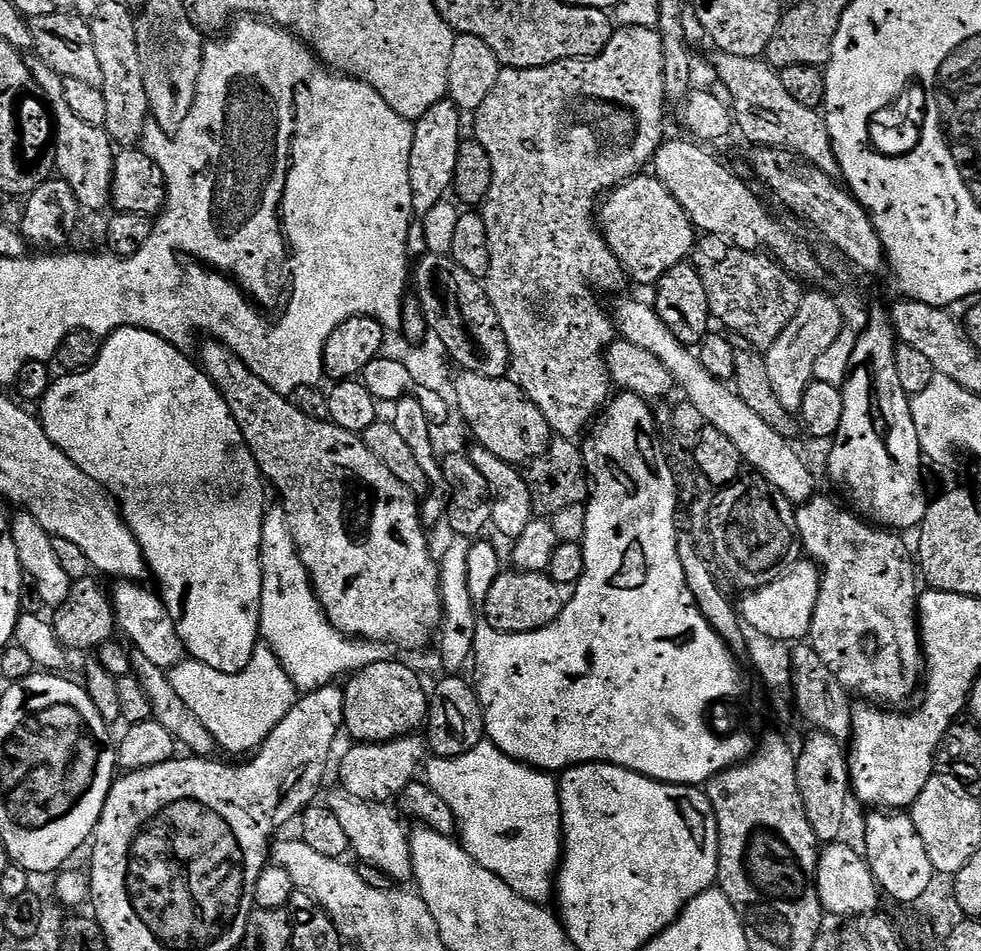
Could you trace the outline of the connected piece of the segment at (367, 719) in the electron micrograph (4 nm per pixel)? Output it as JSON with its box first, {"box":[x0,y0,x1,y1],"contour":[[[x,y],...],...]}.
{"box":[343,658,428,744],"contour":[[[385,658],[366,666],[355,673],[343,685],[344,689],[344,727],[350,730],[356,742],[361,744],[385,744],[403,736],[419,733],[424,719],[428,716],[428,692],[424,689],[421,673],[407,663],[399,664],[396,660]]]}

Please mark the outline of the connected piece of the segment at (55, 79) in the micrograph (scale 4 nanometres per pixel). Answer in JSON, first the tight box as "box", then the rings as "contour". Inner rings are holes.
{"box":[28,58,118,213],"contour":[[[39,58],[29,59],[28,68],[32,72],[33,81],[43,90],[44,97],[49,102],[51,115],[56,115],[56,172],[68,183],[85,213],[109,211],[112,203],[112,175],[118,155],[117,145],[104,128],[95,128],[82,122],[82,118],[78,118],[78,114],[70,110],[68,95],[64,92],[63,76],[58,75]]]}

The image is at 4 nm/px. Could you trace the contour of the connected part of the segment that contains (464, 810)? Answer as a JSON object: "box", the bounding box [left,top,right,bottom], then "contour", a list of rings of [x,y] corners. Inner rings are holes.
{"box":[426,738,562,906],"contour":[[[484,738],[480,744],[474,746],[469,753],[462,754],[461,757],[454,758],[432,758],[427,761],[426,772],[428,768],[428,783],[441,798],[444,799],[450,810],[454,810],[454,818],[458,822],[458,840],[459,843],[470,854],[470,858],[474,858],[474,862],[478,862],[478,866],[482,866],[486,870],[490,870],[490,874],[494,874],[498,878],[502,878],[502,882],[506,882],[506,886],[510,886],[510,890],[514,890],[514,894],[518,894],[522,898],[526,898],[530,902],[544,906],[553,899],[554,885],[556,882],[556,873],[560,866],[560,857],[562,855],[562,817],[560,815],[560,785],[555,775],[542,772],[538,768],[530,768],[526,764],[520,764],[517,760],[512,760],[506,754],[502,754],[502,750],[498,750],[498,746],[494,746],[492,741]]]}

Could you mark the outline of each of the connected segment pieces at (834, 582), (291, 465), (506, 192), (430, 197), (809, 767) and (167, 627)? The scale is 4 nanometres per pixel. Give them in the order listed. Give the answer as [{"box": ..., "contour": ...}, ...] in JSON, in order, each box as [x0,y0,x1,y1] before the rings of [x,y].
[{"box":[796,494,925,706],"contour":[[[823,494],[813,496],[807,504],[801,504],[796,508],[796,525],[798,526],[803,555],[811,563],[815,564],[822,573],[818,602],[812,615],[812,630],[810,633],[812,649],[816,651],[818,658],[822,658],[822,662],[826,662],[826,666],[830,668],[830,674],[834,674],[834,678],[838,678],[838,682],[842,682],[842,686],[848,689],[849,693],[856,695],[857,692],[860,698],[876,706],[900,706],[896,704],[906,703],[915,694],[916,687],[918,687],[918,692],[922,684],[922,677],[925,675],[924,649],[920,642],[920,622],[918,619],[918,587],[916,588],[916,576],[918,580],[918,572],[914,567],[913,557],[912,560],[908,557],[907,546],[896,537],[899,535],[893,534],[888,530],[881,530],[861,520],[859,516],[853,514],[851,511],[845,510],[843,512],[834,501],[827,500]]]},{"box":[198,338,444,650],"contour":[[[211,338],[203,342],[204,345],[199,345],[198,363],[222,394],[226,406],[230,406],[230,414],[234,414],[234,422],[238,422],[238,430],[242,430],[242,438],[246,438],[265,481],[280,491],[279,503],[288,519],[290,534],[328,621],[339,632],[353,638],[385,646],[409,644],[416,648],[412,650],[428,646],[423,644],[430,643],[432,635],[433,640],[437,635],[444,608],[440,596],[440,565],[437,557],[432,557],[417,497],[366,450],[357,433],[342,430],[328,420],[308,417],[289,397],[266,386],[231,348]]]},{"box":[475,27,666,440],"contour":[[[617,27],[612,40],[598,56],[588,60],[563,60],[541,68],[506,68],[501,67],[498,82],[494,82],[494,90],[486,97],[486,102],[475,113],[477,116],[476,140],[490,154],[490,163],[494,165],[494,182],[490,186],[490,194],[482,205],[482,215],[486,222],[486,238],[490,242],[490,266],[488,275],[482,283],[494,311],[498,314],[502,330],[505,331],[511,356],[510,376],[519,388],[542,410],[542,418],[546,418],[553,433],[561,440],[576,440],[585,435],[586,429],[601,415],[602,409],[609,403],[608,388],[610,377],[606,353],[608,348],[618,339],[618,328],[608,317],[606,309],[600,305],[596,291],[620,292],[626,284],[624,267],[610,250],[600,231],[598,223],[598,201],[607,197],[613,189],[641,175],[644,168],[653,163],[656,152],[666,139],[664,133],[664,62],[666,59],[666,41],[659,31],[653,28],[621,28]]]},{"box":[410,98,461,220],"contour":[[[445,98],[415,123],[414,146],[411,147],[410,158],[410,186],[413,215],[417,219],[423,220],[426,214],[438,206],[438,202],[447,199],[451,193],[461,142],[459,116],[460,109],[457,105]]]},{"box":[796,731,853,842],"contour":[[[809,731],[804,745],[796,752],[796,773],[798,774],[798,790],[802,794],[802,802],[806,810],[806,818],[810,818],[810,826],[814,830],[817,841],[836,842],[844,832],[844,823],[848,820],[848,796],[853,795],[852,775],[848,769],[849,753],[841,741],[830,738],[825,732]]]},{"box":[110,580,186,670],"contour":[[[120,580],[113,584],[116,585],[110,588],[110,599],[116,615],[116,627],[122,636],[124,632],[123,639],[135,651],[140,652],[142,658],[154,662],[154,666],[159,668],[171,670],[184,663],[186,653],[182,638],[178,634],[178,626],[174,618],[170,618],[170,610],[159,595],[155,591],[147,592],[143,588],[145,585],[135,580]]]}]

